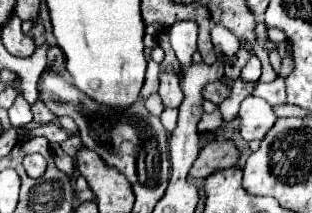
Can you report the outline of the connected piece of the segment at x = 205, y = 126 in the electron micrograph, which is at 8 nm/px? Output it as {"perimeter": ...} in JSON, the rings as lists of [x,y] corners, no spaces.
{"perimeter":[[[215,110],[213,114],[203,114],[199,124],[197,124],[197,132],[215,132],[221,126],[221,114],[219,110]]]}

